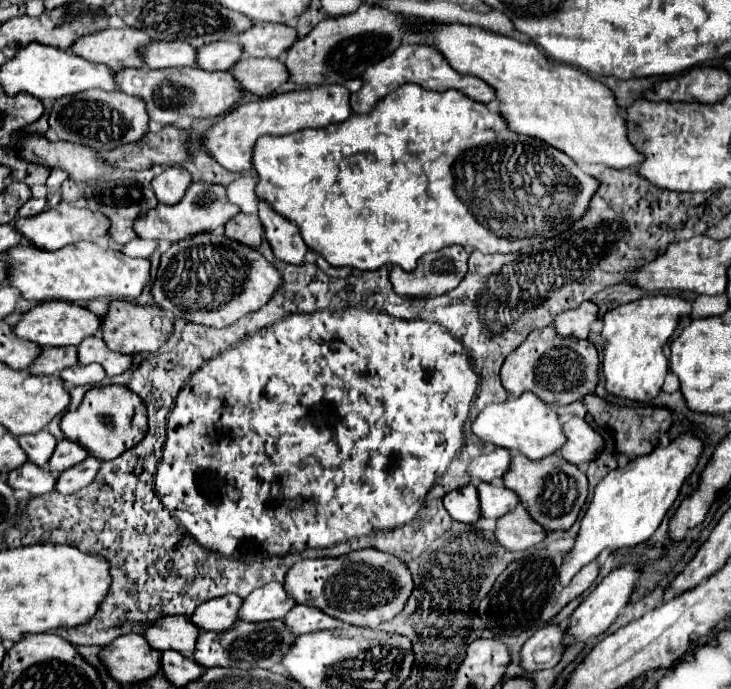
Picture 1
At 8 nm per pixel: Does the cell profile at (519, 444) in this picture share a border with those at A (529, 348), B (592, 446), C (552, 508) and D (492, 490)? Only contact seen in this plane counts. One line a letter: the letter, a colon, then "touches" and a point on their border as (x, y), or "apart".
A: touches (536, 395)
B: touches (565, 436)
C: touches (534, 459)
D: apart

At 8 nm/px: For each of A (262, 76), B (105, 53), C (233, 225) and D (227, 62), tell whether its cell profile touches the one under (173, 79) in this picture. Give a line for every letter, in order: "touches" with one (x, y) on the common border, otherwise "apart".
A: touches (238, 81)
B: touches (130, 67)
C: apart
D: touches (213, 70)

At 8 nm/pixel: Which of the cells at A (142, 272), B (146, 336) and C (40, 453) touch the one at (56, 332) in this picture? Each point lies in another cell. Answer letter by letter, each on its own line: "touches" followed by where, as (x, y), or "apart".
A: touches (59, 299)
B: touches (101, 324)
C: apart

